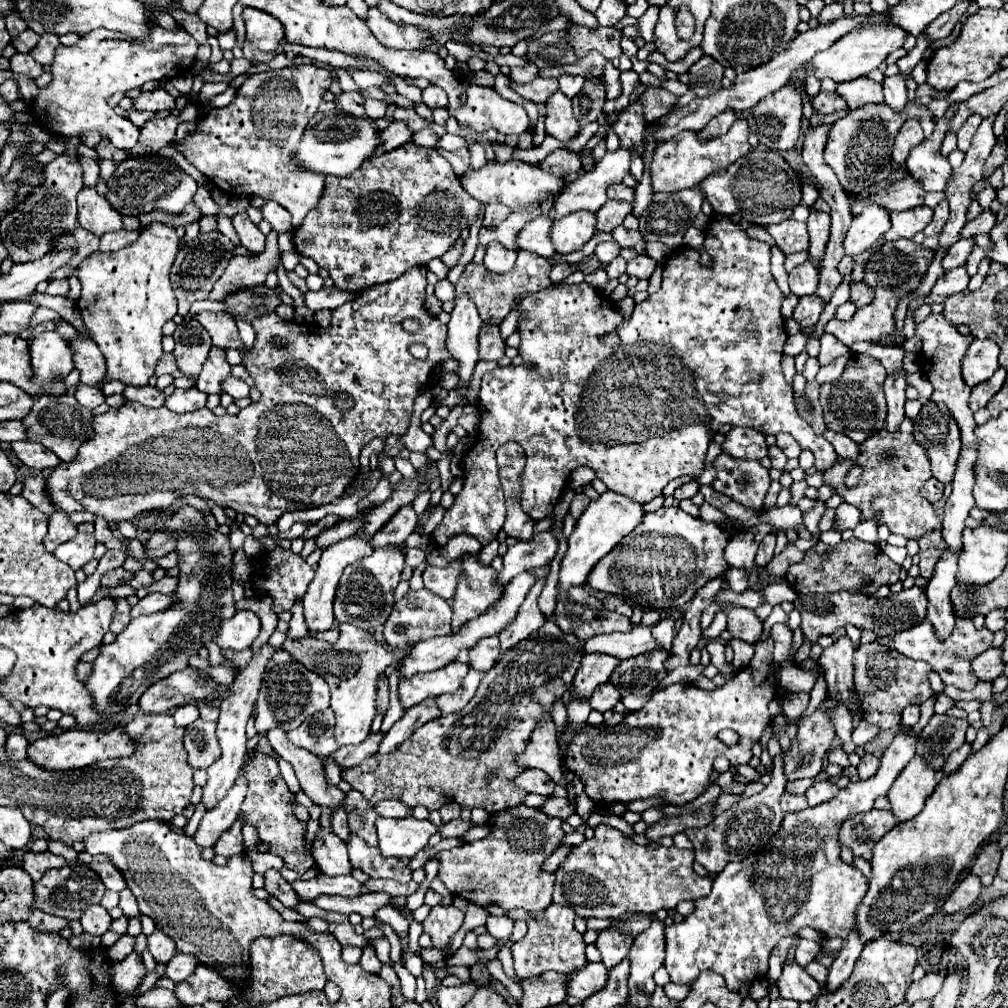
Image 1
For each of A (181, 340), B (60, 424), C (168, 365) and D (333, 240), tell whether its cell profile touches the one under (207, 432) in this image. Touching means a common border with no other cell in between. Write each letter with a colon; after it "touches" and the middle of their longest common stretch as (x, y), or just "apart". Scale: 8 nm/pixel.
A: touches (205, 329)
B: touches (82, 444)
C: apart
D: touches (390, 280)

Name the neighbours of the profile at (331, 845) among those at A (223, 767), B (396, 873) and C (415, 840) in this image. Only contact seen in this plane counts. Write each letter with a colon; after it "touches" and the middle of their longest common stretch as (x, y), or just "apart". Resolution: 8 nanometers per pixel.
A: apart
B: touches (348, 855)
C: apart

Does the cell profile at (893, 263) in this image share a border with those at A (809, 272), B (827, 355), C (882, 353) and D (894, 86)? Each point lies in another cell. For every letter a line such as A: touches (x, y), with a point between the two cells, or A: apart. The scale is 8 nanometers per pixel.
A: apart
B: touches (837, 339)
C: touches (863, 341)
D: apart

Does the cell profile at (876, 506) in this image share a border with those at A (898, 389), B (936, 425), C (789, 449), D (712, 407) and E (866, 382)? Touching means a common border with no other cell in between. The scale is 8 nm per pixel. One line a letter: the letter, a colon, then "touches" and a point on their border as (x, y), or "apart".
A: touches (897, 429)
B: touches (924, 450)
C: apart
D: touches (831, 465)
E: touches (871, 435)

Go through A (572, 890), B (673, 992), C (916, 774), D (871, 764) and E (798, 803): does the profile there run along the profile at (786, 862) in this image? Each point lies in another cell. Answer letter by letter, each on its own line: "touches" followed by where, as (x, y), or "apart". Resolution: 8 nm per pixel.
A: touches (709, 891)
B: touches (679, 983)
C: touches (899, 775)
D: touches (875, 771)
E: touches (797, 812)

